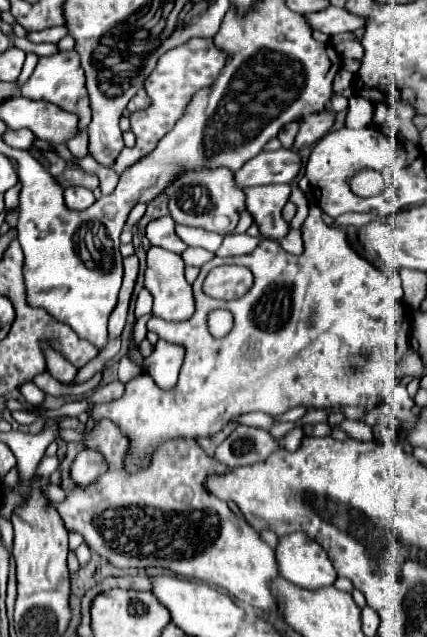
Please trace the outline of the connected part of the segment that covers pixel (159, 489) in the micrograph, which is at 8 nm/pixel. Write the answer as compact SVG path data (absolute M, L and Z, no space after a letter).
M100 420L90 434L84 436L84 446L104 456L108 470L88 486L78 486L68 492L62 504L54 504L68 530L76 530L84 536L84 542L96 554L104 556L118 568L168 568L180 576L196 578L208 584L218 584L228 590L236 600L246 602L264 612L278 610L278 598L274 598L270 584L280 576L274 550L254 532L242 518L238 518L224 500L206 492L206 478L224 476L230 468L216 458L210 458L196 440L174 438L160 444L146 468L136 472L126 470L126 454L130 440L110 420Z

